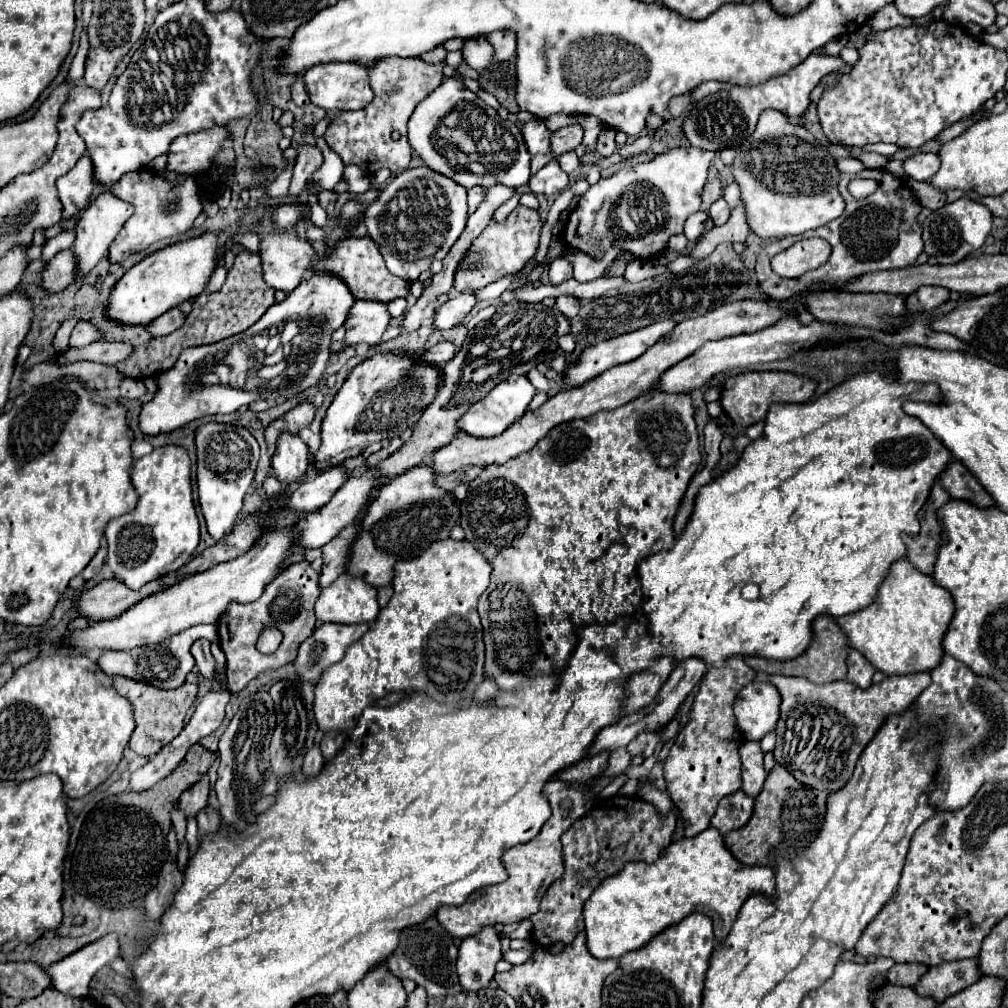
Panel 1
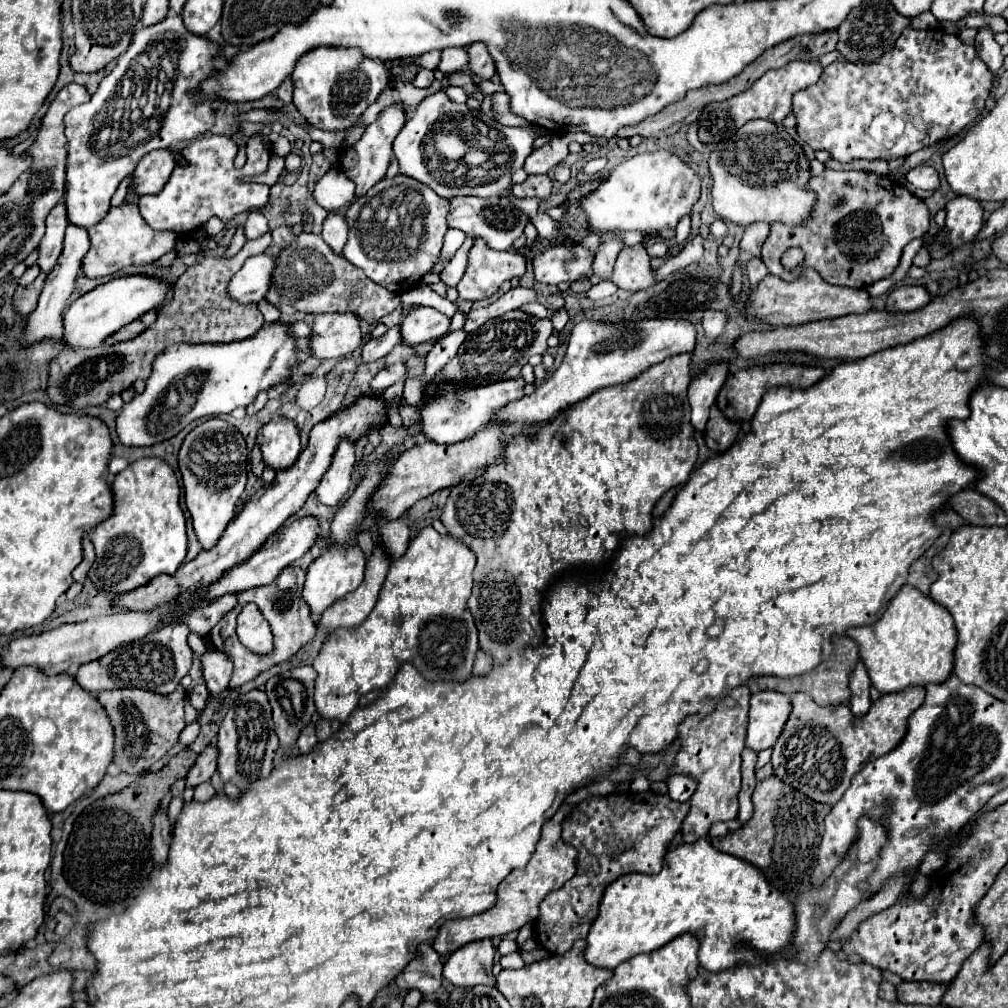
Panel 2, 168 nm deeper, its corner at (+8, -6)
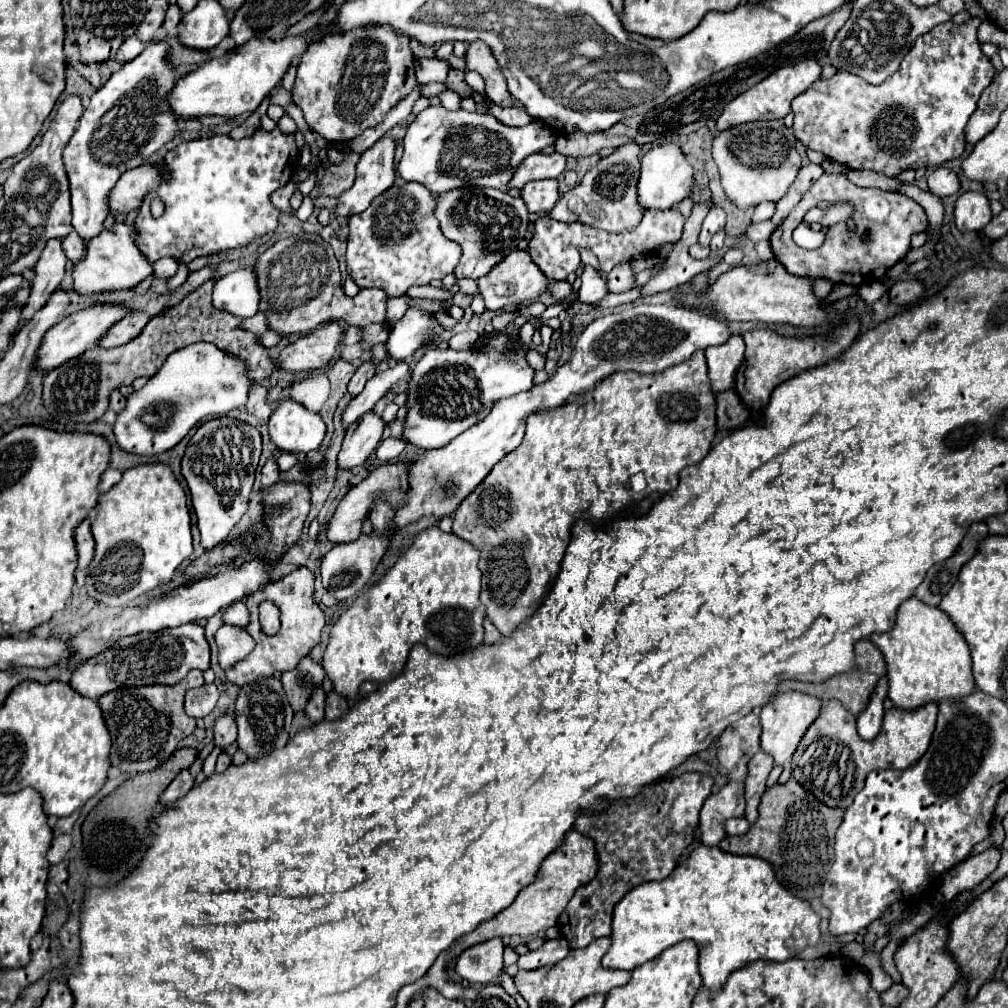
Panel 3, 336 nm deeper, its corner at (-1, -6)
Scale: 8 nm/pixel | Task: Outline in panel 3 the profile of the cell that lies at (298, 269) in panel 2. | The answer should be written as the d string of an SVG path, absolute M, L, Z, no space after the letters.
M298 233L280 239L258 257L254 267L260 289L260 311L268 317L270 327L282 335L310 333L320 323L332 319L344 319L356 327L386 323L388 295L378 289L360 289L356 297L348 297L340 283L334 251L318 233Z

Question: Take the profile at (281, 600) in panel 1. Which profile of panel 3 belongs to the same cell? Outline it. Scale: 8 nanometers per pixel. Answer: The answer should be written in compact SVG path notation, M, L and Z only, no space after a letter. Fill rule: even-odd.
M298 567L290 575L266 585L264 591L258 591L246 599L246 607L250 611L250 623L246 625L246 631L254 637L256 649L246 659L242 659L238 665L234 665L234 669L226 671L226 677L230 683L242 687L246 683L252 683L254 679L290 671L320 641L320 633L324 627L324 613L318 607L318 603L314 601L314 579L316 577L308 567ZM262 601L272 601L280 609L282 629L278 631L277 635L261 634L260 623L258 623L258 605Z

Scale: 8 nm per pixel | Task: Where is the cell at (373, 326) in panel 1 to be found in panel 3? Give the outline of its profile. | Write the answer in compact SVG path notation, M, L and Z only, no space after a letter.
M328 321L316 331L302 335L294 343L286 345L280 353L278 365L286 371L304 371L304 369L322 369L332 363L336 349L344 341L346 331L340 323Z

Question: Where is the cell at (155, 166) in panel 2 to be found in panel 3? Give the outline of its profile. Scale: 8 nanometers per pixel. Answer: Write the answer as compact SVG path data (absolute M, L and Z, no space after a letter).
M144 163L138 165L136 169L126 171L110 193L110 213L122 215L140 207L142 199L150 191L156 191L160 183L162 183L162 171L154 163Z

